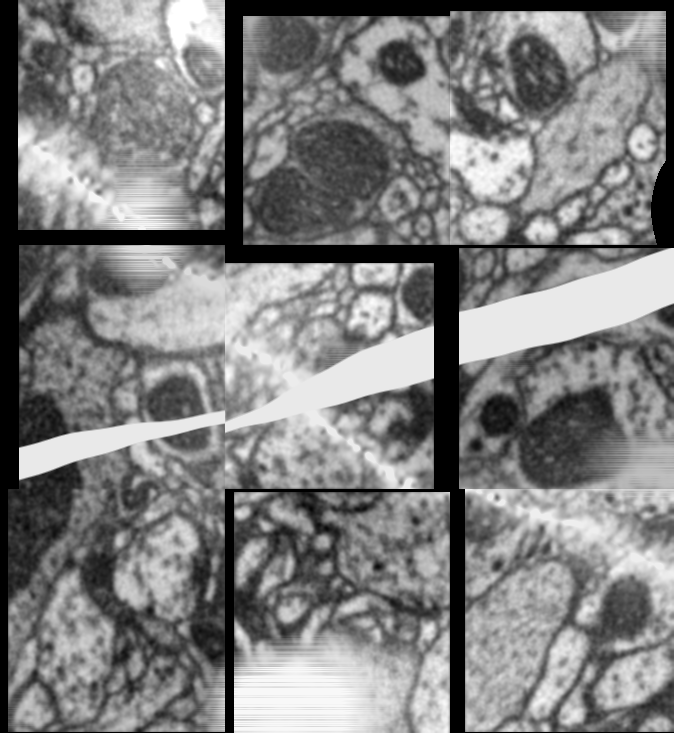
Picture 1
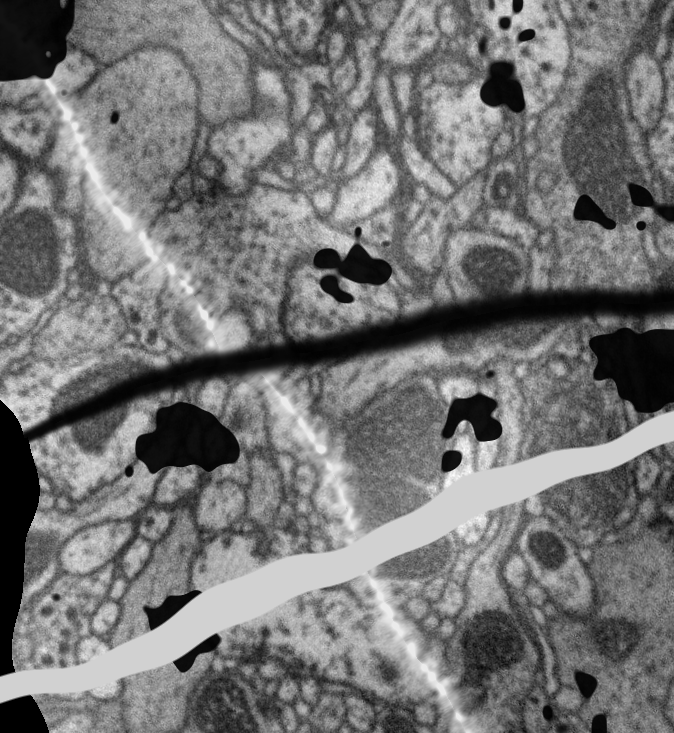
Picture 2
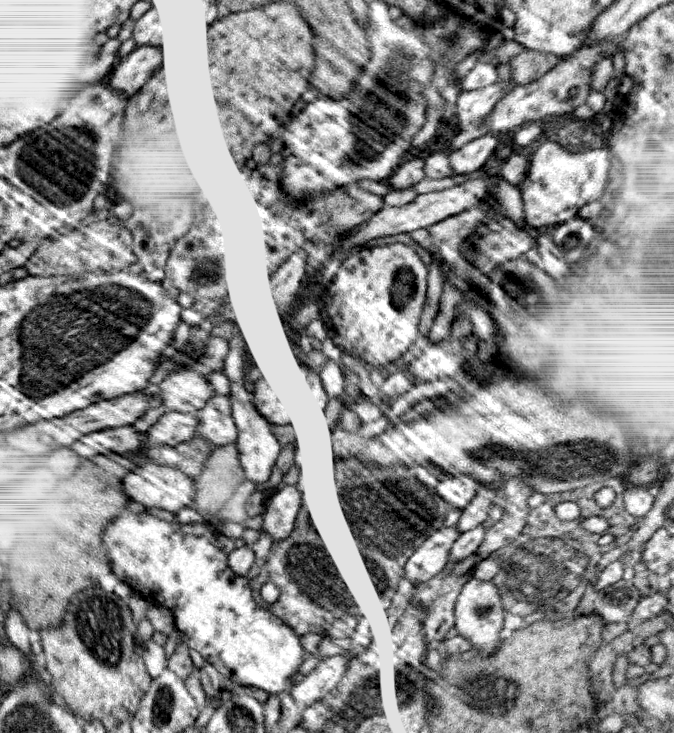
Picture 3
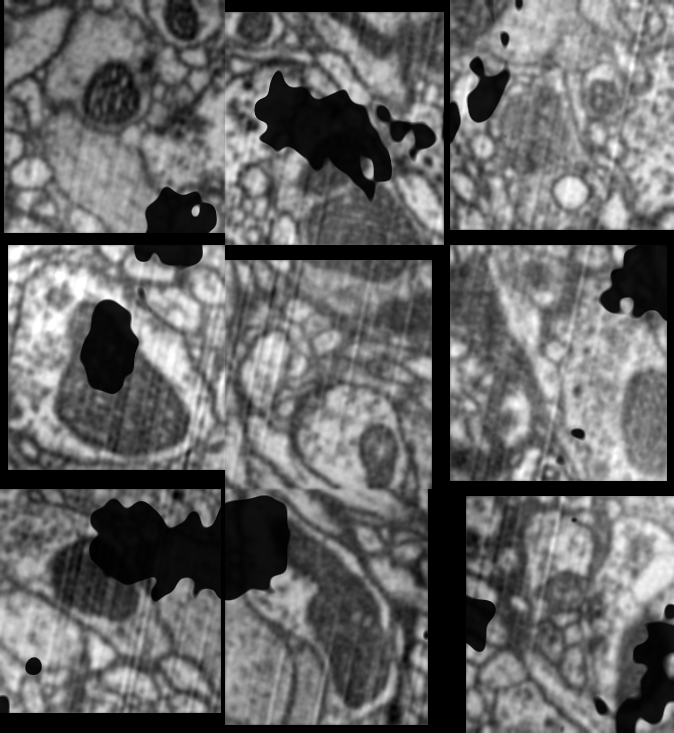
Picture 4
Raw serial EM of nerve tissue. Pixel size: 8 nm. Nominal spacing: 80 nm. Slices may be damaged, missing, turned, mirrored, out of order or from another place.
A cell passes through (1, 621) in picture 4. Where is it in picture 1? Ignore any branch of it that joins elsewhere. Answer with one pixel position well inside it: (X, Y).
(630, 682)

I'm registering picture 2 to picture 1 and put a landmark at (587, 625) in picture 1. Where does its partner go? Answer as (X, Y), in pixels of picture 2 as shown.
(50, 228)

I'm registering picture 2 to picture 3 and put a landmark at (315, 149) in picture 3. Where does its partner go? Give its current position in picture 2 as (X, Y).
(230, 166)

